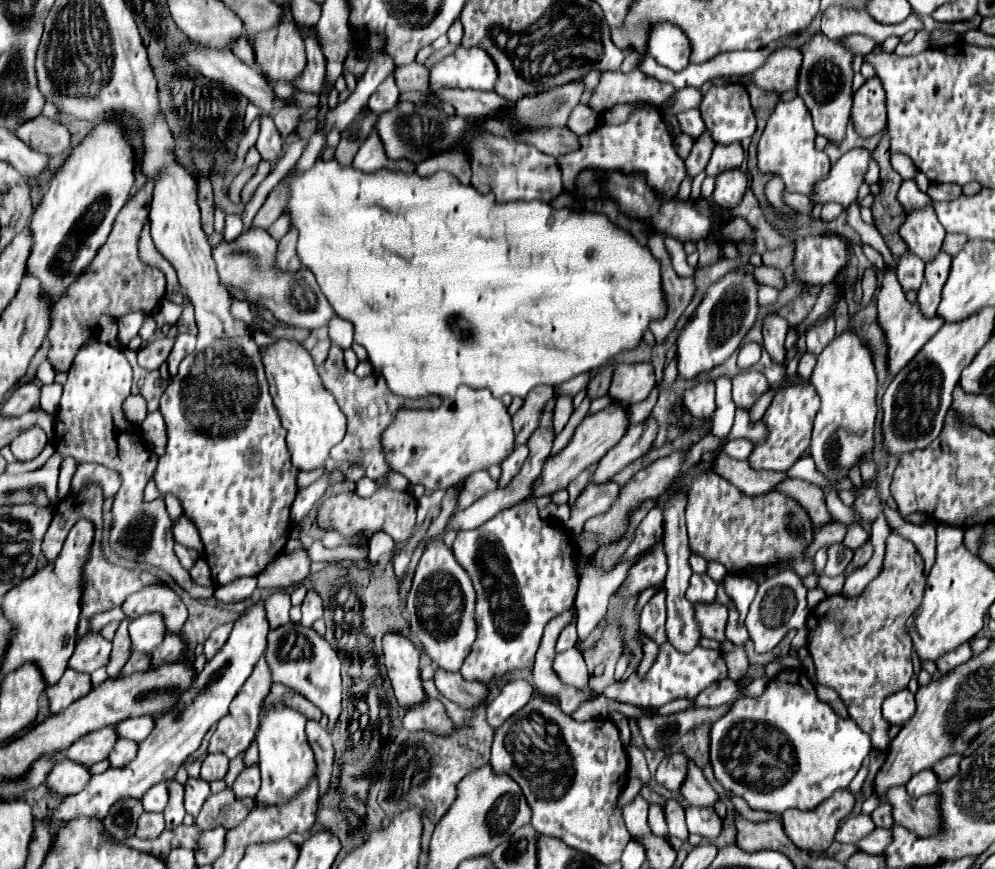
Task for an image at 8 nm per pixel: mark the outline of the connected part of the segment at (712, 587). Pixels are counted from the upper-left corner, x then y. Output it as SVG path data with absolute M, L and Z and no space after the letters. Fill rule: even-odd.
M692 575L686 599L696 603L712 603L716 597L716 583L708 575Z

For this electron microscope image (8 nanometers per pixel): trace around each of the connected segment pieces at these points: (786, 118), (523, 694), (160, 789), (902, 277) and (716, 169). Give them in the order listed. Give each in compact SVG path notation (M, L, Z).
M800 97L792 101L780 101L772 115L768 117L766 129L758 143L758 167L762 173L780 175L786 191L808 195L812 191L814 181L826 177L830 171L830 159L826 153L816 151L814 147L816 131L812 127L812 117Z
M516 679L502 687L500 695L488 705L488 723L498 729L510 715L520 711L532 697L532 685L528 681Z
M160 783L160 785L154 785L152 789L148 789L148 793L142 797L142 807L144 811L148 813L158 813L166 807L168 803L168 789L166 789L166 783Z
M906 251L898 259L898 281L904 291L920 289L924 281L924 261L920 261L920 257L916 257L914 253Z
M732 143L732 145L716 145L712 151L712 157L706 165L706 175L716 177L718 173L724 173L728 169L736 169L740 167L744 161L744 151L740 143Z

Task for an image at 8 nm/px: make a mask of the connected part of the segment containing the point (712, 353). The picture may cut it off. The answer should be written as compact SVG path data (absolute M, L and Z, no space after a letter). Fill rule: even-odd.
M730 271L720 281L710 285L678 335L678 373L684 379L692 379L698 373L710 371L724 363L742 343L744 335L754 327L758 315L758 281L744 271Z

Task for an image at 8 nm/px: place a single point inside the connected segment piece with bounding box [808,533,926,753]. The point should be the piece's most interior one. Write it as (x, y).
(860, 646)

